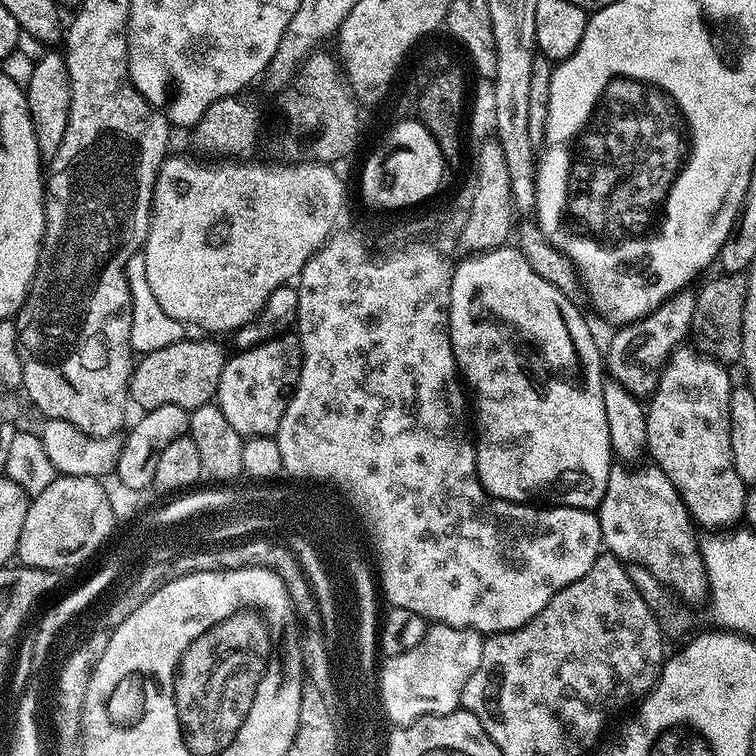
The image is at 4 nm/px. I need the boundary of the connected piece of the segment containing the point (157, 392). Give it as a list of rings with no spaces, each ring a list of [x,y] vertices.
[[[185,338],[178,343],[171,343],[161,350],[145,353],[134,365],[131,380],[128,383],[129,397],[133,400],[148,400],[148,404],[168,404],[182,406],[191,411],[209,403],[218,390],[222,370],[226,359],[215,339],[191,340]]]

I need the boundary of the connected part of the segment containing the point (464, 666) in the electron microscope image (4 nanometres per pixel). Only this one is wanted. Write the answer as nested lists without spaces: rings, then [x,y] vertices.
[[[434,626],[419,647],[401,656],[389,656],[379,665],[380,704],[393,725],[403,726],[423,716],[441,716],[457,711],[470,676],[482,662],[485,637],[472,628]]]

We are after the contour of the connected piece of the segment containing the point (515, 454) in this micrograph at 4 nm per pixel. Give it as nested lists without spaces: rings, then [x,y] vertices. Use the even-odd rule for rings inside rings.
[[[516,246],[495,248],[489,252],[469,255],[461,264],[455,265],[452,289],[448,295],[448,333],[456,359],[456,371],[462,377],[471,399],[474,401],[474,443],[476,445],[476,473],[480,485],[494,500],[517,502],[543,502],[548,506],[562,508],[599,509],[602,494],[606,494],[606,482],[614,463],[610,442],[610,426],[606,426],[606,410],[602,407],[602,386],[606,368],[602,363],[602,348],[592,337],[592,328],[584,321],[581,309],[562,294],[546,278],[542,278],[530,266],[530,262]]]

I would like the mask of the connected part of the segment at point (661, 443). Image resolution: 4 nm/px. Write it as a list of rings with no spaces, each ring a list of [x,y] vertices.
[[[681,346],[672,351],[672,355],[668,357],[663,370],[660,371],[656,391],[647,401],[646,452],[647,455],[652,455],[649,456],[651,463],[658,465],[662,474],[666,474],[670,482],[674,482],[682,502],[692,514],[693,521],[700,526],[705,524],[705,529],[708,530],[724,530],[735,525],[743,517],[748,493],[742,478],[738,478],[738,470],[734,470],[734,454],[730,450],[728,406],[734,381],[728,377],[729,369],[721,361],[703,351],[700,353],[696,348],[688,347]]]

